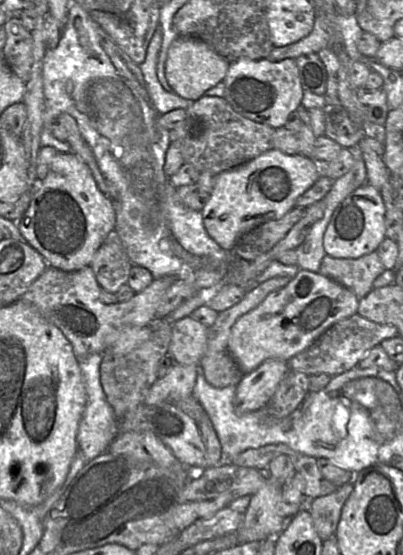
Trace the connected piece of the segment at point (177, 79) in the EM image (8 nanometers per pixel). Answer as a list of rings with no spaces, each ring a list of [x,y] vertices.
[[[178,36],[168,49],[165,77],[177,95],[196,101],[205,91],[223,81],[230,64],[205,42],[194,37]]]

